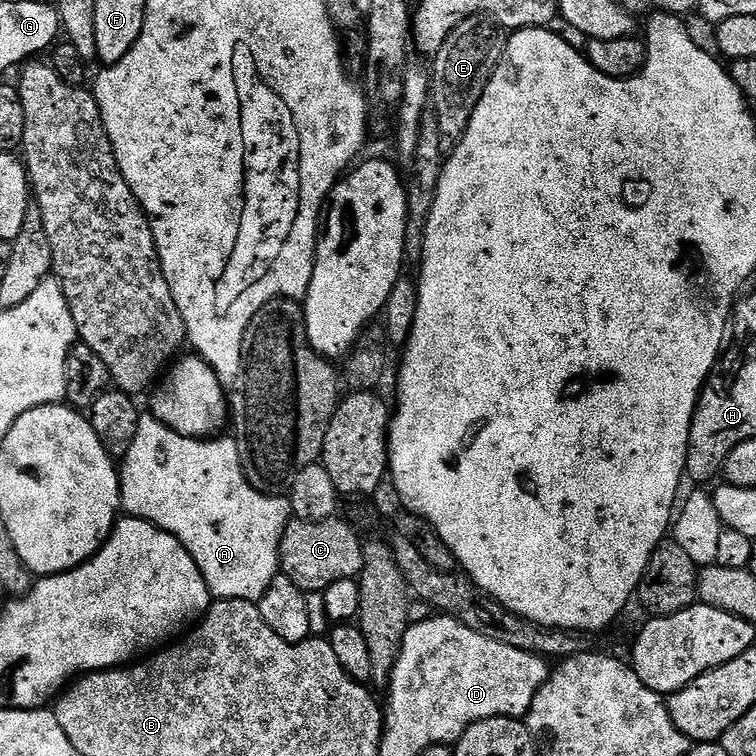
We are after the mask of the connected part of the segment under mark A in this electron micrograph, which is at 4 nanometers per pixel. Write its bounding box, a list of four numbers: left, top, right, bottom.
[119,418,293,602]

